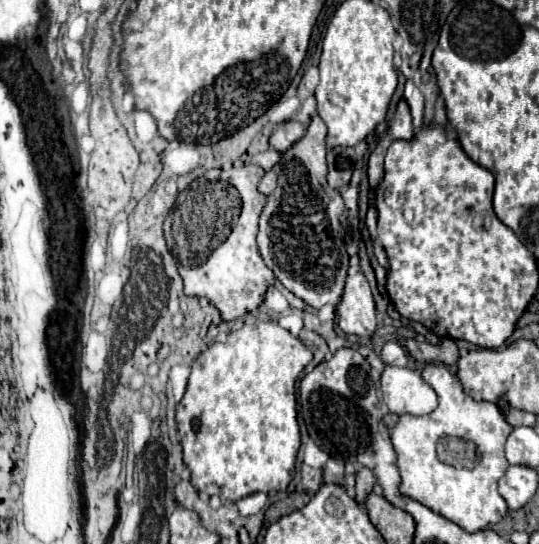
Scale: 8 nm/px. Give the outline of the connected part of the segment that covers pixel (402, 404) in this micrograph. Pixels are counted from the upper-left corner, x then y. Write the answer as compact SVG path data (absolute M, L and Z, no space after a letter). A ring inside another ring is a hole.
M386 365L380 377L382 401L396 415L426 415L438 405L434 389L424 383L420 371Z

